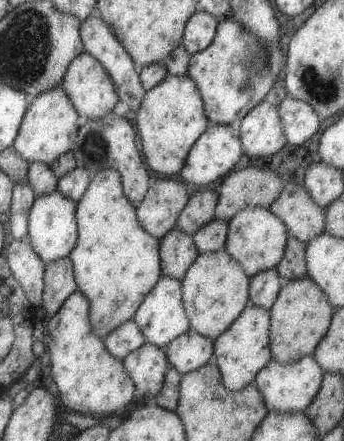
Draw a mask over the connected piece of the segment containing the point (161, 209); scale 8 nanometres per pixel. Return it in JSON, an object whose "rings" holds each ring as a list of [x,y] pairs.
{"rings":[[[169,176],[151,177],[149,189],[145,197],[136,205],[136,216],[139,223],[152,235],[160,240],[170,229],[177,227],[179,212],[187,205],[189,193],[181,181],[169,179]]]}

